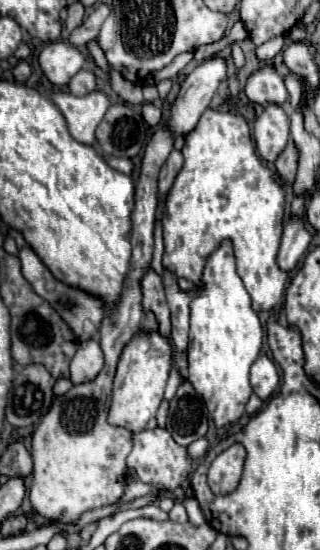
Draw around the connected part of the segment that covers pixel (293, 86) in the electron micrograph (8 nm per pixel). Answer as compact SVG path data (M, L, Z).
M290 73L284 77L287 91L289 92L289 102L294 108L300 107L300 100L302 96L301 86L297 77Z

